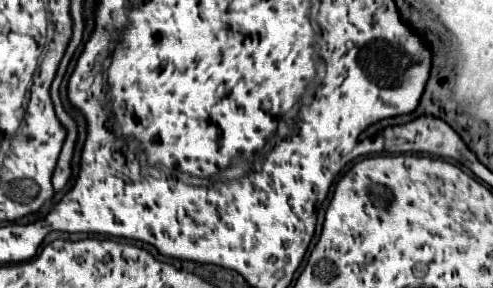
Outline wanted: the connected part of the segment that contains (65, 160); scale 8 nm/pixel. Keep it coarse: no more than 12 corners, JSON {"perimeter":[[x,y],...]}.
{"perimeter":[[61,76],[51,84],[55,114],[67,136],[53,172],[53,190],[71,176],[77,128],[61,104]]}

